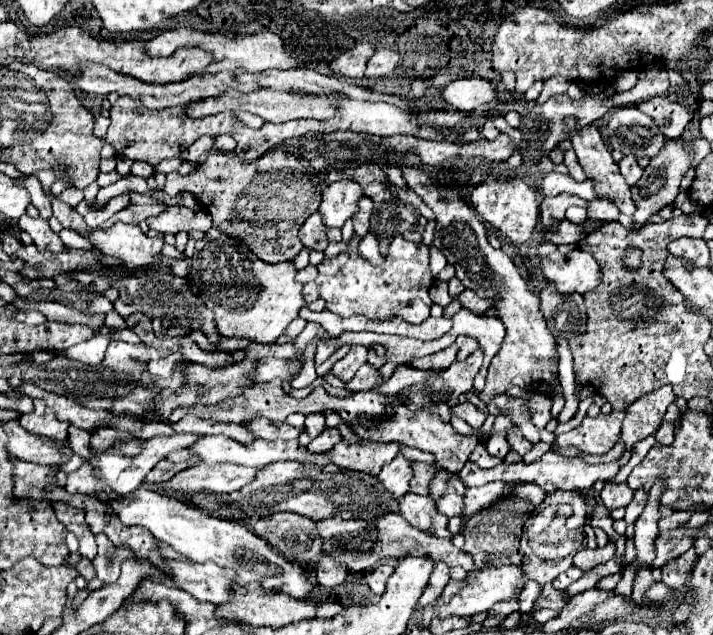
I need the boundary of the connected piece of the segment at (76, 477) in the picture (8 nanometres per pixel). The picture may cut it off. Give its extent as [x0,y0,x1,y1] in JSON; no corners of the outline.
[66,464,102,494]

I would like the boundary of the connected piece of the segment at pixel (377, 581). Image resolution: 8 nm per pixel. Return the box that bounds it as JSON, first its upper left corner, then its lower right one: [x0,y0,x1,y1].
[366,566,394,596]

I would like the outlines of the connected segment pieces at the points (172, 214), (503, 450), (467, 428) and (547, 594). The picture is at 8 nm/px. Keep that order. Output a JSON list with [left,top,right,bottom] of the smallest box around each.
[[146,206,212,232],[486,434,510,458],[450,412,486,442],[534,584,568,610]]

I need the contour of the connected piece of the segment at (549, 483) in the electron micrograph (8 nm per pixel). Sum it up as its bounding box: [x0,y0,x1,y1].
[456,452,620,492]

